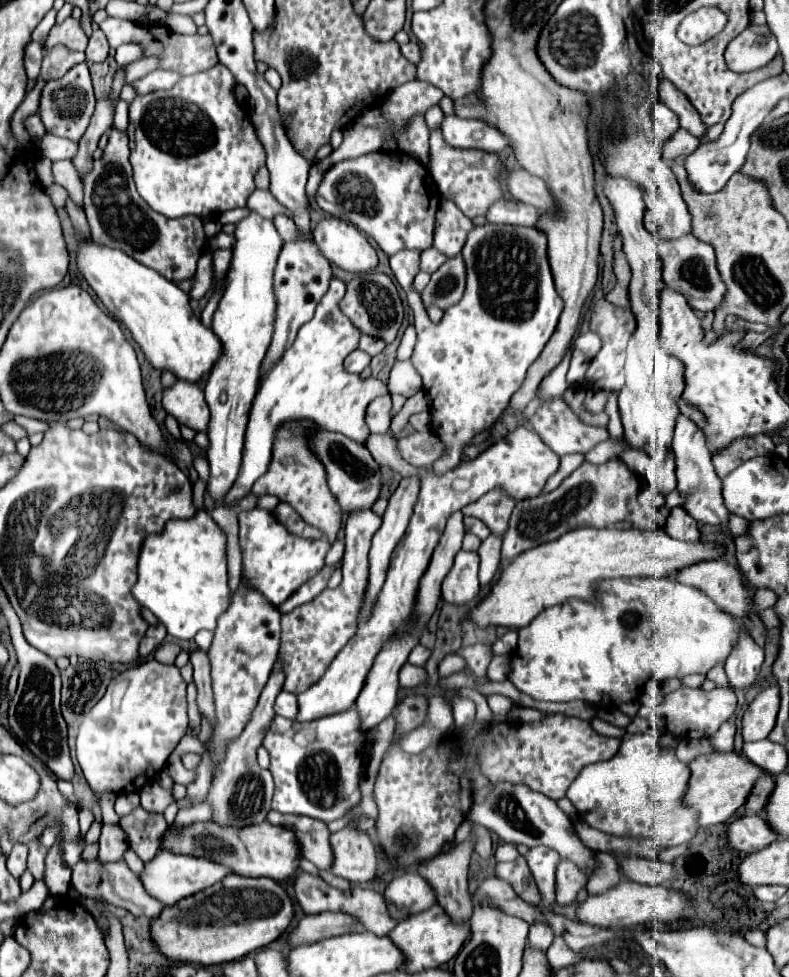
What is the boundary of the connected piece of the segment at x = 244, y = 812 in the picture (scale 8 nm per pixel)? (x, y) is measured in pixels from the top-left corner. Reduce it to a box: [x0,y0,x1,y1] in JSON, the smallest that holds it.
[207,660,285,826]

